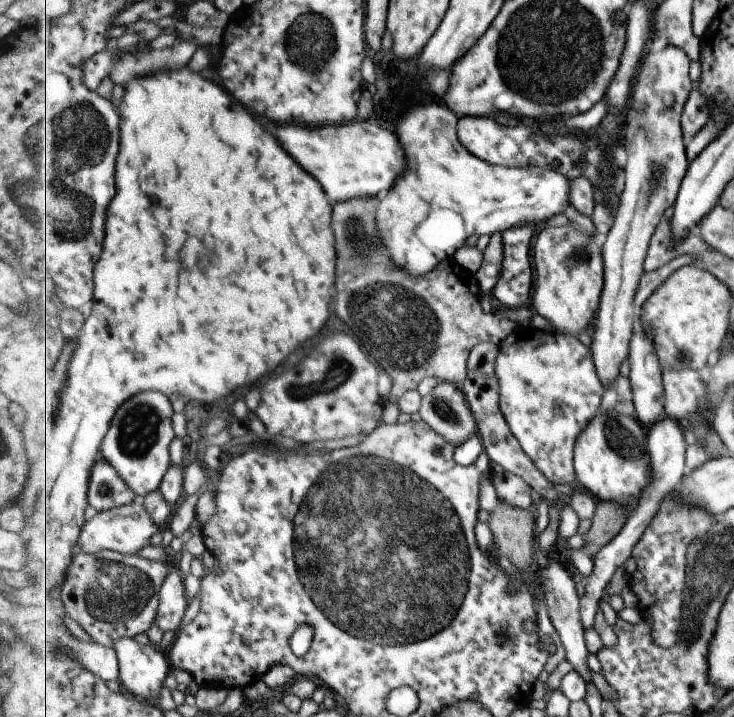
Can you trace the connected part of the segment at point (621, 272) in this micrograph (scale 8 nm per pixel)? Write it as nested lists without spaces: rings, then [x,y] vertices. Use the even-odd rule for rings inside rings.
[[[667,43],[661,51],[647,54],[636,75],[635,88],[633,88],[635,94],[629,102],[633,110],[623,112],[627,116],[627,122],[624,124],[624,148],[628,158],[623,169],[622,201],[615,212],[615,224],[602,246],[604,263],[606,264],[606,287],[603,290],[598,317],[595,318],[591,329],[592,343],[590,348],[604,388],[611,386],[619,378],[623,362],[630,358],[631,336],[634,334],[635,322],[642,317],[642,308],[635,306],[635,294],[637,294],[641,276],[645,274],[647,254],[667,208],[671,208],[678,201],[683,178],[686,178],[690,169],[690,163],[687,160],[686,139],[682,130],[682,113],[686,109],[687,102],[690,101],[694,88],[694,83],[690,78],[691,66],[691,58],[687,52],[682,47],[673,46],[673,44]]]

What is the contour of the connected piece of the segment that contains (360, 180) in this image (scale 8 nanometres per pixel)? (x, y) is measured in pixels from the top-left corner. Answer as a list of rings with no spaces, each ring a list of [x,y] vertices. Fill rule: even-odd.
[[[360,121],[351,122],[345,125],[329,125],[318,129],[305,126],[281,126],[279,128],[279,142],[287,146],[289,154],[309,172],[319,178],[327,194],[331,194],[331,202],[345,202],[345,200],[355,200],[355,198],[377,198],[389,193],[395,186],[395,182],[406,173],[407,152],[403,148],[399,136],[395,134],[395,129],[387,130],[385,126],[377,126],[371,122]]]

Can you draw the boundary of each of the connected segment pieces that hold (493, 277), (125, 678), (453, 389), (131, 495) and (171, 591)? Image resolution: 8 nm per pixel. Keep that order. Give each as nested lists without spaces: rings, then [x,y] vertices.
[[[501,233],[493,234],[477,276],[482,291],[490,294],[499,284],[505,262],[505,242]]]
[[[135,637],[121,638],[115,650],[120,664],[119,681],[127,690],[145,700],[161,698],[165,678],[173,671],[165,654],[152,643],[142,644]]]
[[[441,382],[422,397],[422,421],[439,432],[447,442],[461,446],[469,438],[478,436],[478,426],[460,386]]]
[[[101,458],[91,477],[89,504],[97,512],[114,510],[137,500],[135,492],[105,459]]]
[[[171,569],[159,596],[158,618],[154,624],[157,624],[162,632],[173,632],[177,635],[189,603],[185,598],[184,577],[179,570]]]

